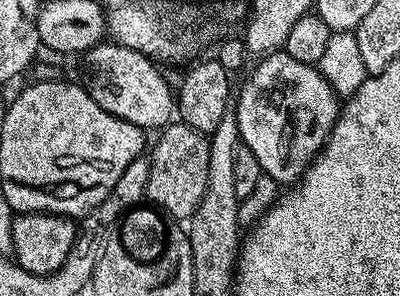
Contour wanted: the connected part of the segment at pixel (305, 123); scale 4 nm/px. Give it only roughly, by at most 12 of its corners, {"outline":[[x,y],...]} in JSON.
{"outline":[[263,54],[234,101],[261,173],[299,181],[342,101],[315,65]]}

